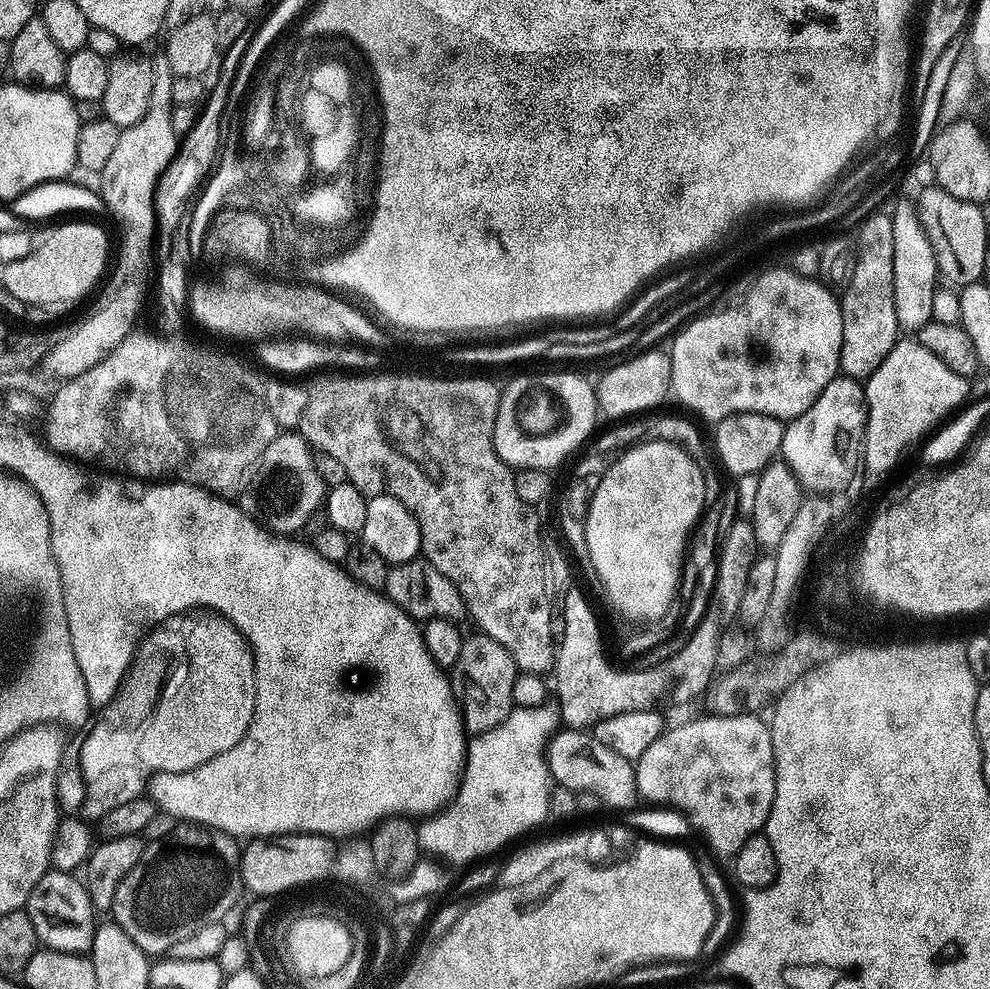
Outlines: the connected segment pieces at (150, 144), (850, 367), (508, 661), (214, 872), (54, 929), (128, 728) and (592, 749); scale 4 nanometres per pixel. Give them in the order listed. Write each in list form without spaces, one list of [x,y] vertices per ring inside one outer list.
[[[167,55],[155,57],[152,65],[154,74],[154,94],[150,94],[150,110],[134,126],[123,129],[120,141],[110,162],[106,162],[103,172],[99,173],[98,192],[103,196],[105,205],[112,208],[111,215],[115,219],[124,216],[128,220],[128,228],[136,228],[136,232],[144,232],[148,236],[148,228],[156,227],[156,182],[166,170],[166,166],[176,156],[178,137],[174,134],[174,125],[170,122],[170,114],[174,107],[170,86],[172,85],[172,66]]]
[[[877,210],[858,225],[860,244],[856,248],[856,265],[847,288],[839,297],[842,310],[842,350],[840,372],[851,380],[867,381],[882,366],[886,354],[896,345],[902,329],[894,314],[894,226],[892,217]]]
[[[483,634],[464,636],[462,654],[458,654],[456,667],[451,669],[450,683],[458,701],[460,718],[464,721],[464,731],[468,734],[494,730],[512,713],[514,703],[514,682],[518,669],[510,650],[494,638]]]
[[[184,826],[165,840],[149,843],[138,866],[134,866],[134,870],[122,878],[122,886],[118,886],[111,919],[126,930],[144,952],[171,953],[172,948],[182,942],[182,938],[190,938],[194,930],[223,921],[224,915],[239,902],[241,851],[241,845],[233,837],[203,826]]]
[[[50,870],[34,886],[30,894],[26,911],[41,945],[54,952],[91,953],[94,934],[98,923],[98,913],[90,902],[85,881],[71,872]]]
[[[190,610],[171,616],[167,622],[155,627],[142,643],[137,647],[135,656],[132,657],[132,665],[128,667],[128,673],[120,682],[120,690],[105,708],[99,709],[100,716],[91,721],[88,733],[80,744],[80,753],[76,756],[76,773],[71,776],[68,770],[61,771],[60,783],[56,785],[56,794],[62,805],[63,811],[68,814],[75,813],[75,808],[80,808],[79,815],[88,822],[98,822],[112,810],[118,810],[126,802],[136,800],[145,795],[146,789],[152,783],[152,777],[160,772],[189,772],[214,758],[218,754],[226,754],[230,746],[234,746],[244,737],[250,722],[254,718],[254,706],[256,705],[256,660],[252,657],[252,647],[248,645],[244,635],[229,620],[221,614],[211,610]]]
[[[565,727],[553,732],[546,755],[548,772],[557,785],[568,787],[574,793],[598,794],[601,805],[607,807],[609,804],[612,808],[632,808],[638,804],[633,761],[622,758],[622,754],[614,754],[610,746],[602,746],[591,731]]]

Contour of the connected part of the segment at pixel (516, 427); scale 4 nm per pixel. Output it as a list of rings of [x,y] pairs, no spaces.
[[[544,372],[541,376],[520,376],[503,385],[498,414],[492,427],[494,450],[509,468],[553,470],[575,448],[588,440],[596,424],[596,389],[576,372]]]

